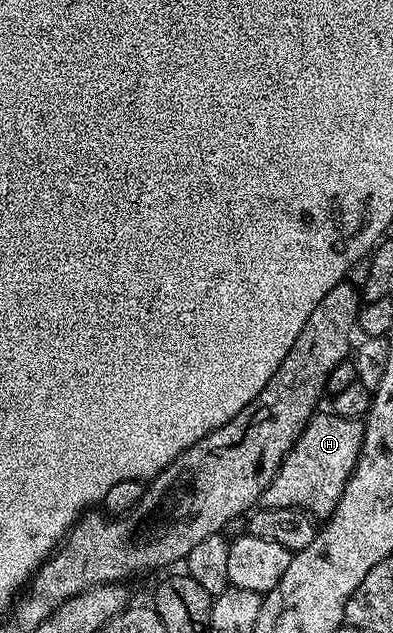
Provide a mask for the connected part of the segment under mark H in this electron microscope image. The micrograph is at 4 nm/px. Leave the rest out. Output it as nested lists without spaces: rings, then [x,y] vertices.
[[[316,414],[307,422],[307,428],[283,458],[278,473],[261,496],[264,508],[298,507],[315,517],[330,517],[334,513],[345,485],[359,463],[364,424],[357,419],[326,414]]]

